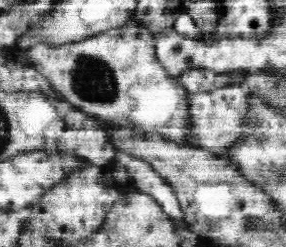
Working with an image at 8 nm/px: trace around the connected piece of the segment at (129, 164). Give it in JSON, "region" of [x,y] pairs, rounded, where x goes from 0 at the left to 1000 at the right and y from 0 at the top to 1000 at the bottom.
{"region":[[[413,611],[399,652],[413,652],[455,713],[455,745],[490,777],[514,781],[570,842],[570,858],[612,883],[612,895],[643,895],[640,854],[626,830],[622,798],[598,757],[549,696],[531,684],[503,644],[437,628]]]}

